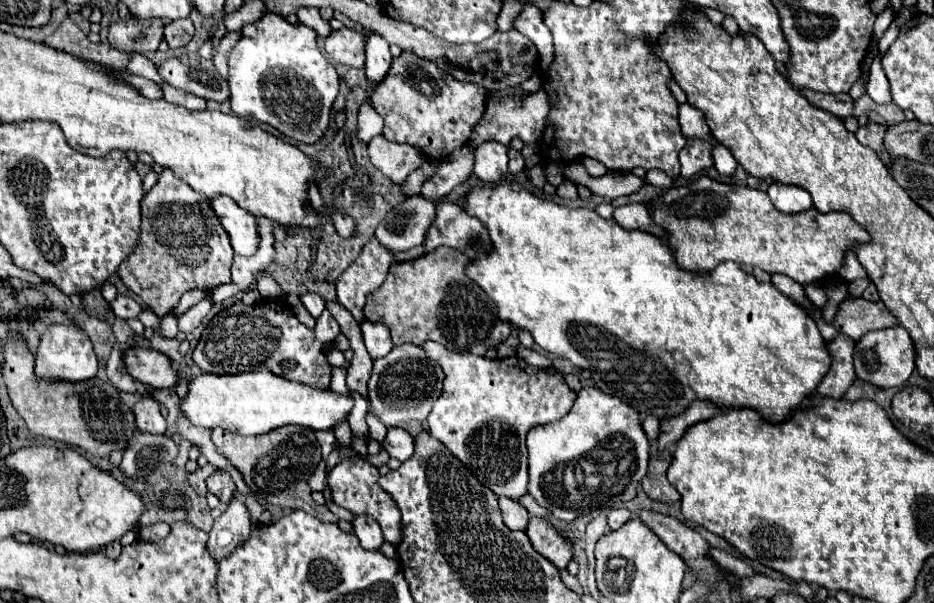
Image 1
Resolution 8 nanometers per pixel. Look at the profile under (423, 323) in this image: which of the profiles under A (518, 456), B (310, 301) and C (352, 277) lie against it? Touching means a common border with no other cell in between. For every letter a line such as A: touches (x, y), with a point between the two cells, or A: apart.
A: touches (452, 350)
B: apart
C: touches (374, 290)

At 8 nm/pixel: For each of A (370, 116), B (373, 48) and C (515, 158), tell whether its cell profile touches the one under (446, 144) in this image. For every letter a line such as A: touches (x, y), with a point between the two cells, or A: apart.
A: touches (378, 114)
B: touches (387, 73)
C: apart

